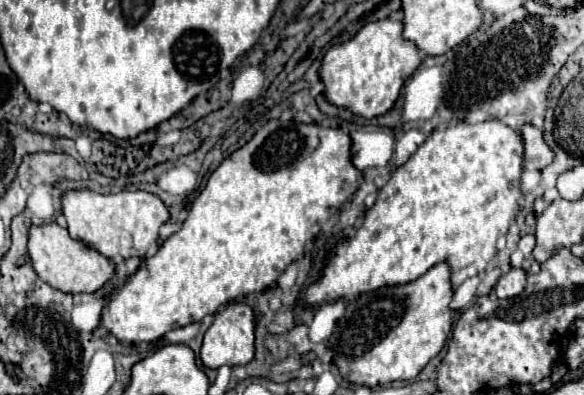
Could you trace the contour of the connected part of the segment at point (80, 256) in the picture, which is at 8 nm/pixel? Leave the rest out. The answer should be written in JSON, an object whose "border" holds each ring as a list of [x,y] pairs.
{"border":[[[55,221],[29,227],[27,253],[39,279],[63,293],[93,293],[113,277],[113,263],[107,257],[103,257],[89,245],[71,239],[67,229],[57,225]]]}

